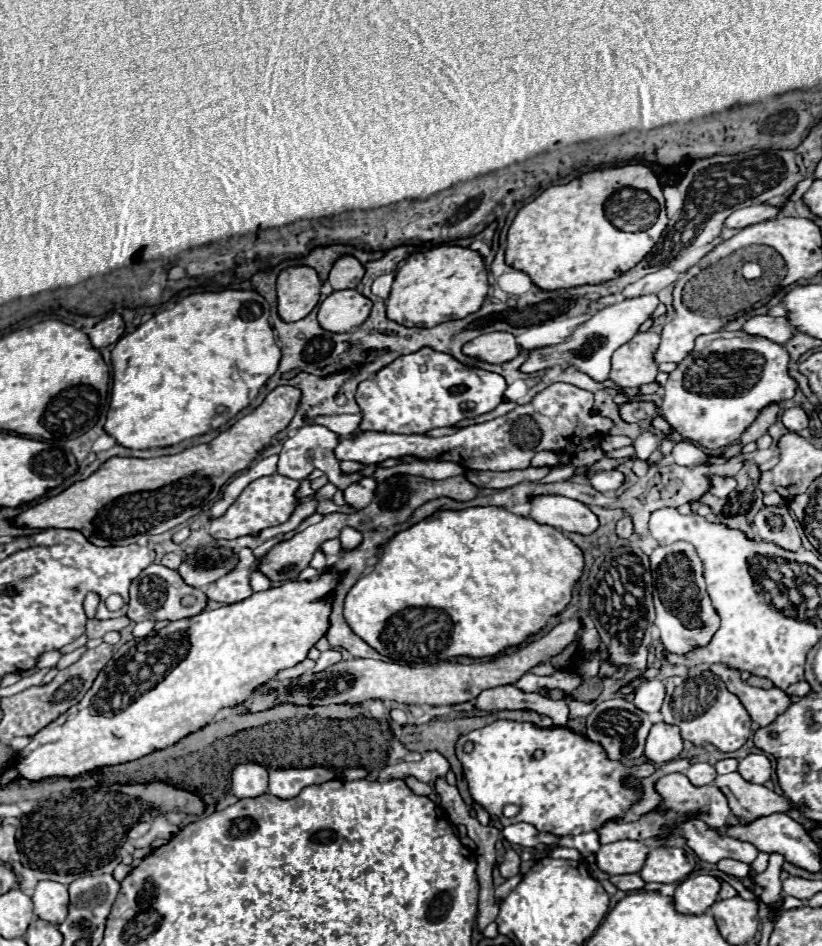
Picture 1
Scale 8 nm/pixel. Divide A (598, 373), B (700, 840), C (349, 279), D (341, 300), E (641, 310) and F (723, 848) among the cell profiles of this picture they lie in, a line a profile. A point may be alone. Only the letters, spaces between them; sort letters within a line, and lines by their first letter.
A E
B F
C
D

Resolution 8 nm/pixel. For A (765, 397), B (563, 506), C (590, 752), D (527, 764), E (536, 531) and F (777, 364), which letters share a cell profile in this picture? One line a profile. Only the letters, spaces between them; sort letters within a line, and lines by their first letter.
A F
B
C D
E

